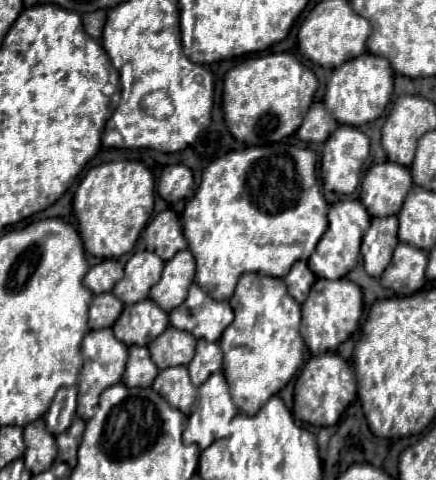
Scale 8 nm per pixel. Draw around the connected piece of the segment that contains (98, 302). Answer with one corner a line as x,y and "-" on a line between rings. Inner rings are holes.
113,293
95,295
89,309
89,327
91,329
111,327
121,311
123,311
123,303

